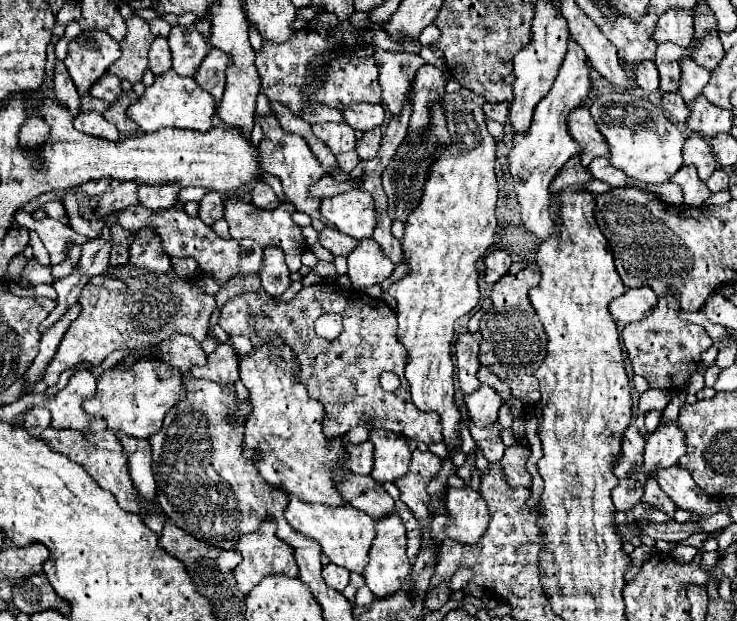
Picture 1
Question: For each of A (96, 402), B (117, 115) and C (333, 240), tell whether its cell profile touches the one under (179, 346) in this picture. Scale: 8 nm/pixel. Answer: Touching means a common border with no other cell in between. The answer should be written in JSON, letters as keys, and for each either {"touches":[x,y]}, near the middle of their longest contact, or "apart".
{"A":{"touches":[170,365]},"B":"apart","C":"apart"}

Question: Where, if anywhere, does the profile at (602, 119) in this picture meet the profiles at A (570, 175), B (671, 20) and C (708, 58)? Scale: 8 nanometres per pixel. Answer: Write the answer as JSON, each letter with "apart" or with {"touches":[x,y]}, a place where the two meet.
{"A":"apart","B":"apart","C":"apart"}

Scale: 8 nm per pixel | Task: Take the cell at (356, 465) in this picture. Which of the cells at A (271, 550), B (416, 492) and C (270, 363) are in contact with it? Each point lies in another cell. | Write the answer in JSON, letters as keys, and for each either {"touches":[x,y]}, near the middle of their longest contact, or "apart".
{"A":"apart","B":"apart","C":{"touches":[341,456]}}

